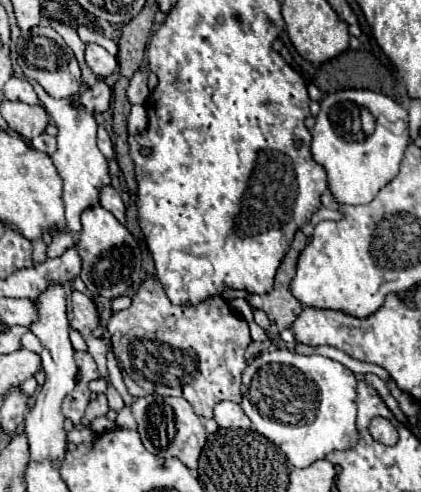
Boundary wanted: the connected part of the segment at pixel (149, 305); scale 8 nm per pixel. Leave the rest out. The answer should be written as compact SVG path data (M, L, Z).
M145 276L135 290L133 304L127 310L113 312L107 330L111 334L113 354L119 360L125 386L133 398L149 394L179 396L185 398L201 418L213 418L217 402L241 402L241 374L247 368L243 352L249 346L251 336L247 322L221 296L213 296L195 306L175 306L167 298L161 282L155 276Z

